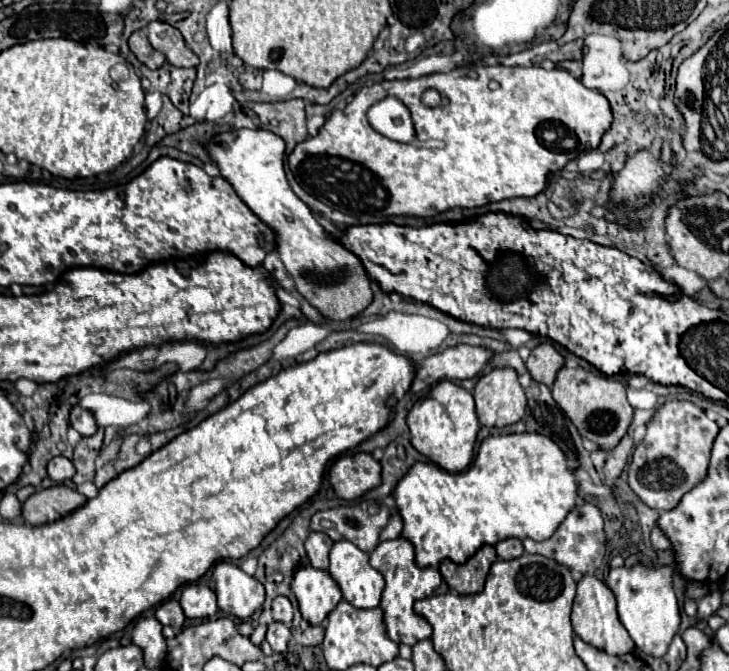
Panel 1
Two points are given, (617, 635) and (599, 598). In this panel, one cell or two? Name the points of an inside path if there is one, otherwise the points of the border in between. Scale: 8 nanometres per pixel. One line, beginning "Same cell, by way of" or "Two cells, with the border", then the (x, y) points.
Same cell, by way of (612, 616)

